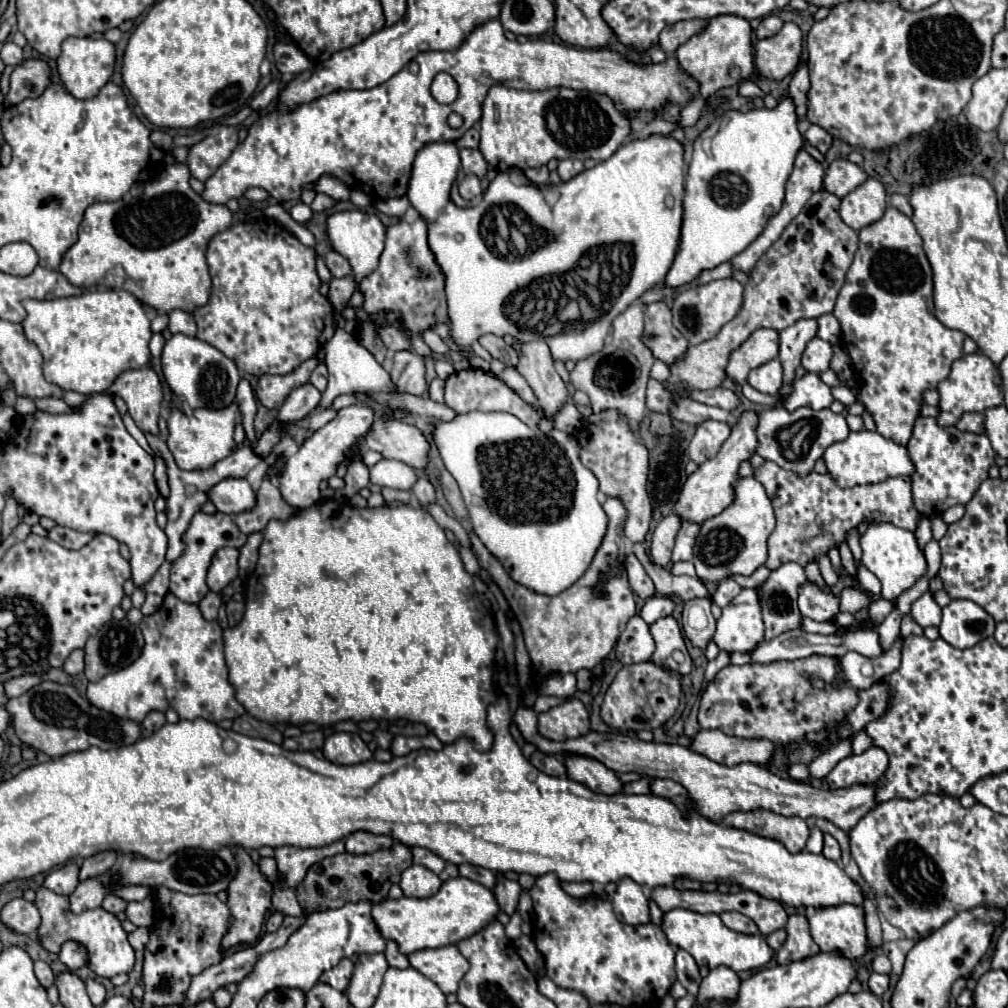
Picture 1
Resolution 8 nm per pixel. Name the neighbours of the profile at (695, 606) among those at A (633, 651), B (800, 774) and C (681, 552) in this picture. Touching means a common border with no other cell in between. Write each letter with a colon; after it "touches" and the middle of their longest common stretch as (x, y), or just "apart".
A: apart
B: apart
C: apart

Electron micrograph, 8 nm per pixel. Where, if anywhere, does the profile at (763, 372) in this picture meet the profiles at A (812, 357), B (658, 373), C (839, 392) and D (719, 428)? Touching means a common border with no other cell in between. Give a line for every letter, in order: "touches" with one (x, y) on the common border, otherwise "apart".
A: apart
B: apart
C: apart
D: apart

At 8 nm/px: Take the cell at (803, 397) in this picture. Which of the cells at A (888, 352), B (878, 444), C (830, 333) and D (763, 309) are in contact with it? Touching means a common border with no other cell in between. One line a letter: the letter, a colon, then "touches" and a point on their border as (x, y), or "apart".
A: apart
B: apart
C: apart
D: apart

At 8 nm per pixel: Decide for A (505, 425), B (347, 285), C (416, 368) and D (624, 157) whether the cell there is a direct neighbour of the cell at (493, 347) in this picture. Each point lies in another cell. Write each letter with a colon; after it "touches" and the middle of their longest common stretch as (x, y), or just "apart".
A: apart
B: apart
C: apart
D: touches (490, 333)

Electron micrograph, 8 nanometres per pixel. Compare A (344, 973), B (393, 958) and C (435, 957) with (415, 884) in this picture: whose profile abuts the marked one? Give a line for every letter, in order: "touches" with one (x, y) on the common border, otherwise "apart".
A: apart
B: apart
C: apart

